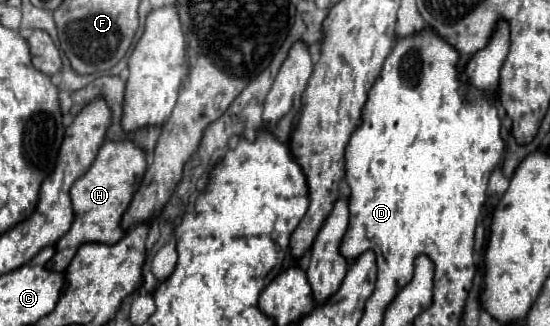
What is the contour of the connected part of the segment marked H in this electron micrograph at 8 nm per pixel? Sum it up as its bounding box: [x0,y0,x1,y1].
[46,140,146,272]

